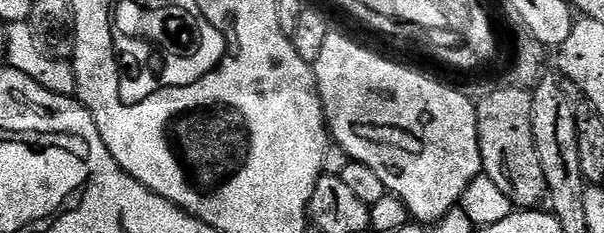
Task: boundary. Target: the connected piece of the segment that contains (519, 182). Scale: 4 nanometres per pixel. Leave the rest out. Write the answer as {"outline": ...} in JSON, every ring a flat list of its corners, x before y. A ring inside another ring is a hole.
{"outline":[[503,85,503,90,494,90,477,103,478,112,478,147,482,157,482,174,504,192,510,203,518,208,538,208,547,197,544,168,540,168,540,156,532,136,532,94,529,89]]}

